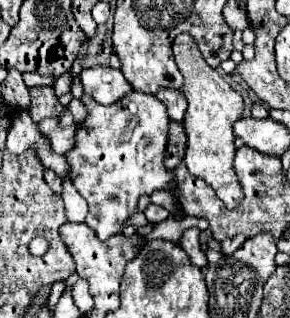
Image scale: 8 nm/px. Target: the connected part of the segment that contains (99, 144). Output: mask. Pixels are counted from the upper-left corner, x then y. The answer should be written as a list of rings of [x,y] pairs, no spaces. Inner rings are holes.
[[[131,92],[111,106],[95,102],[83,94],[87,106],[87,120],[79,124],[75,136],[75,148],[67,152],[71,166],[71,180],[79,194],[89,202],[87,224],[105,242],[113,234],[121,234],[131,214],[137,214],[137,200],[141,194],[153,194],[157,190],[171,192],[177,200],[175,172],[165,168],[165,154],[169,142],[169,116],[153,94]]]

